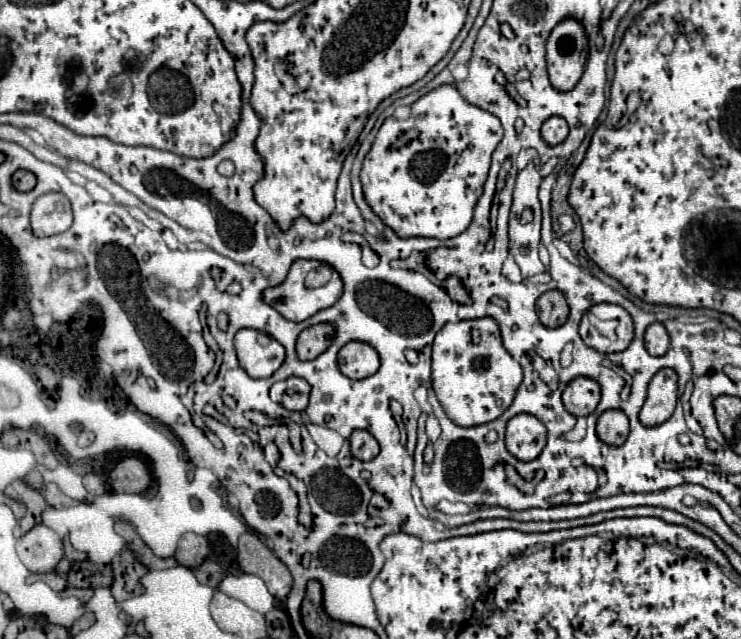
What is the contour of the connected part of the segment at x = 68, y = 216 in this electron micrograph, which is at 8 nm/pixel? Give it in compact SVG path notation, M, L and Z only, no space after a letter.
M46 193L34 201L32 207L32 229L38 237L48 237L70 229L74 215L66 195L62 193Z

